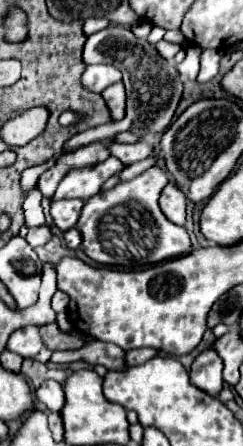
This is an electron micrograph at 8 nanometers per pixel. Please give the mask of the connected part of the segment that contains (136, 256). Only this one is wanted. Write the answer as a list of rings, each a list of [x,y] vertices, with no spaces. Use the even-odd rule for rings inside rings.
[[[152,167],[132,181],[122,181],[114,189],[100,191],[98,195],[90,197],[84,203],[82,215],[76,223],[82,233],[84,253],[96,263],[120,269],[150,267],[188,253],[190,237],[186,229],[170,223],[158,205],[160,191],[166,185],[166,171],[160,167]]]

